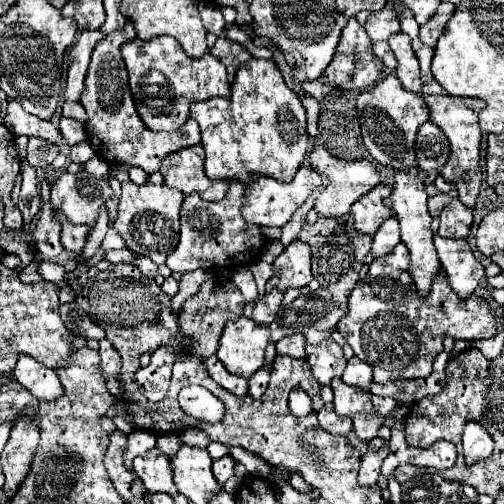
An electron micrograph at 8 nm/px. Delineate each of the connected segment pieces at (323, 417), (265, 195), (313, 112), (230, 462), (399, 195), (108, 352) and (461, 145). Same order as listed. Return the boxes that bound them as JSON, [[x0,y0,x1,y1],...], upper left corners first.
[[318,403,352,435],[242,167,322,227],[300,95,320,137],[214,457,234,485],[388,169,440,297],[100,339,120,379],[424,95,486,209]]

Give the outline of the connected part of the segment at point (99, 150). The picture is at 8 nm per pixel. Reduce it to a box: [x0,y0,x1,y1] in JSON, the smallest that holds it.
[80,19,200,175]

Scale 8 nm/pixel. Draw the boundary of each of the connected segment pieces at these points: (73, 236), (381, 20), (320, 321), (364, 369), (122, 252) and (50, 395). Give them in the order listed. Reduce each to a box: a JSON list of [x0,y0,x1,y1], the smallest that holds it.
[[54,209,88,253],[364,9,400,69],[270,289,348,343],[342,357,372,389],[102,249,134,263],[12,353,64,401]]

